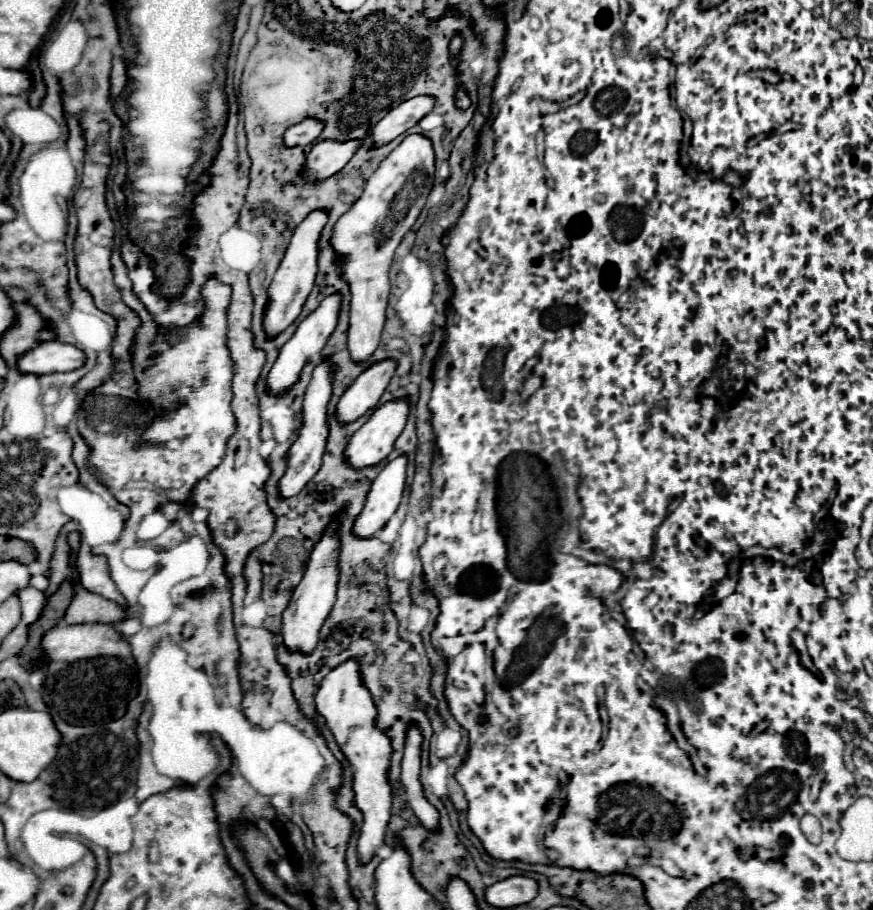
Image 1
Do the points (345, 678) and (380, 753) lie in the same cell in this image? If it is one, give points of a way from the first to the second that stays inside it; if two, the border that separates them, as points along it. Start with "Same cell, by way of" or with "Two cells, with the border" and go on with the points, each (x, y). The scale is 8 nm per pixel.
Same cell, by way of (366, 731)

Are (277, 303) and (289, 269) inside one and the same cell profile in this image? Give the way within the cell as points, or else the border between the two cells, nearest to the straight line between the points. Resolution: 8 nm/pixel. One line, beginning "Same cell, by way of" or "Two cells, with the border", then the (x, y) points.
Same cell, by way of (287, 287)

